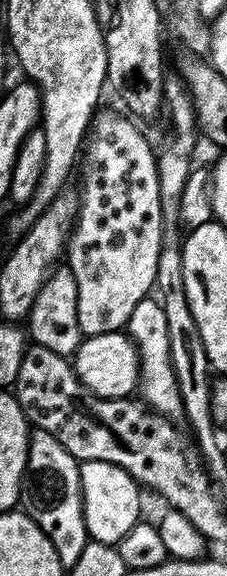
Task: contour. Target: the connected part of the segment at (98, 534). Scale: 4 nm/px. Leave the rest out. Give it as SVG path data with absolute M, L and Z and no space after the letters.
M90 461L80 463L80 484L84 498L84 520L89 536L97 543L119 544L126 533L141 518L140 494L141 488L136 480L113 463L106 461Z

